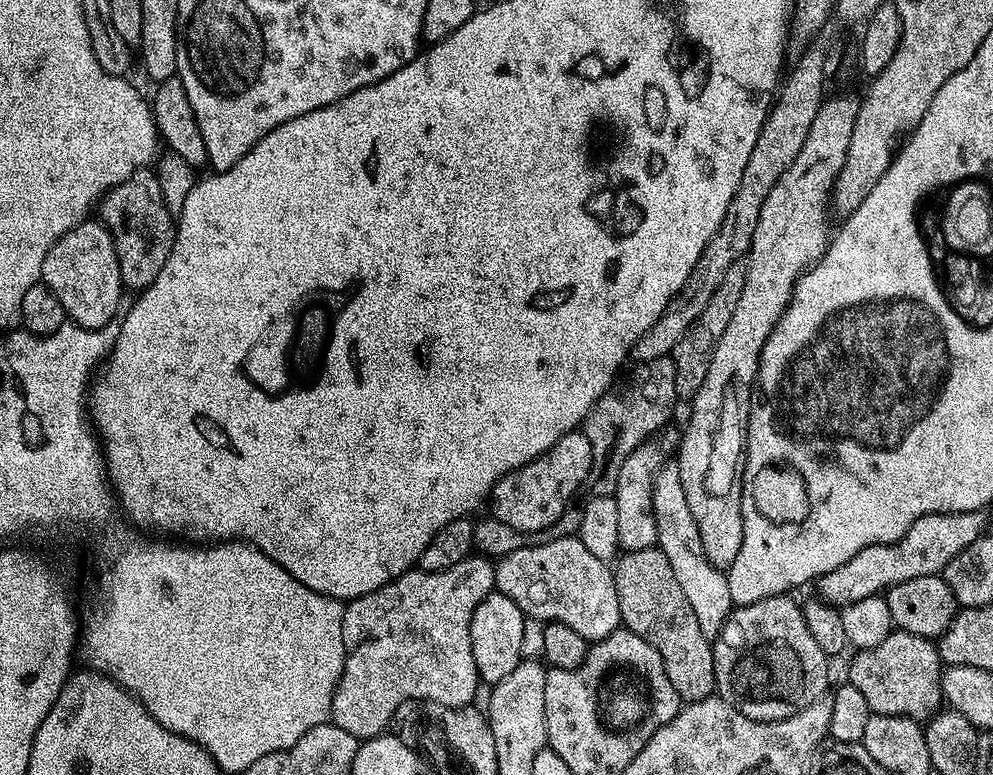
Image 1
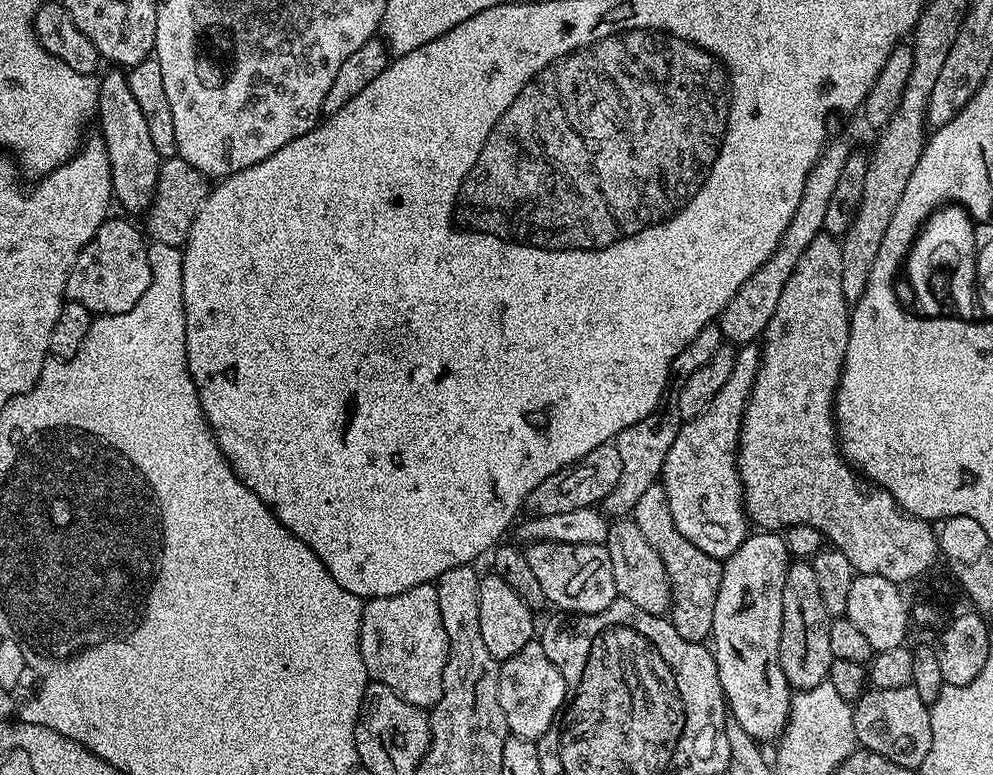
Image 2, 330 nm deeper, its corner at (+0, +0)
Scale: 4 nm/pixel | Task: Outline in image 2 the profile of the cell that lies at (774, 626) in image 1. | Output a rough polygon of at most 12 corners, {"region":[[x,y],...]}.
{"region":[[789,563],[780,661],[793,689],[828,678],[830,626],[811,563]]}

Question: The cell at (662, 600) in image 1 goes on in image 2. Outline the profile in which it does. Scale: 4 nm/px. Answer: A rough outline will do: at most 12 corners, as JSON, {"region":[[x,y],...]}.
{"region":[[663,483],[630,516],[672,584],[670,619],[712,635],[723,563],[678,534]]}

